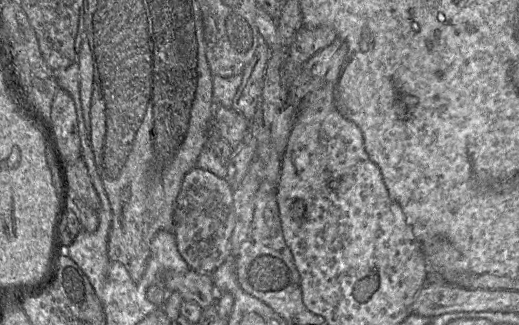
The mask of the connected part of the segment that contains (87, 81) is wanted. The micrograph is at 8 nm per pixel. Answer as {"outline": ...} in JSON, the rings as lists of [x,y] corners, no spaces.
{"outline":[[[83,38],[80,52],[77,57],[80,73],[80,101],[84,117],[85,128],[88,134],[91,133],[90,107],[93,93],[93,60],[90,42]]]}

